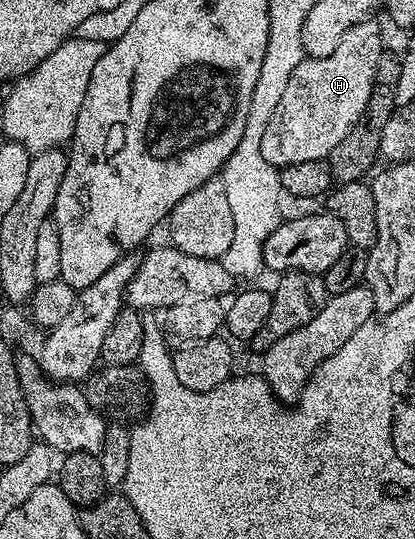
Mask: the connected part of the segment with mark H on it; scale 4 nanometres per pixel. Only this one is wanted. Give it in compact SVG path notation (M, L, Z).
M371 18L353 24L340 38L340 46L332 54L324 58L307 58L292 70L292 78L288 78L288 87L276 106L276 114L268 122L268 130L264 130L264 138L260 138L260 154L273 168L279 170L313 160L326 160L330 152L349 132L354 129L366 115L368 98L372 94L372 86L376 78L376 62L384 51L384 44L378 37L377 19Z

